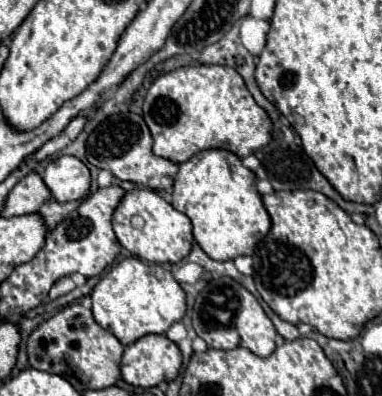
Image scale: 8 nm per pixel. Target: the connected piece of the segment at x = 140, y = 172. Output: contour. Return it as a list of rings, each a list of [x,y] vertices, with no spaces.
[[[132,112],[110,116],[88,136],[88,164],[110,170],[120,180],[130,180],[150,190],[164,192],[172,192],[172,184],[178,172],[178,164],[152,152],[152,136],[144,118]]]

